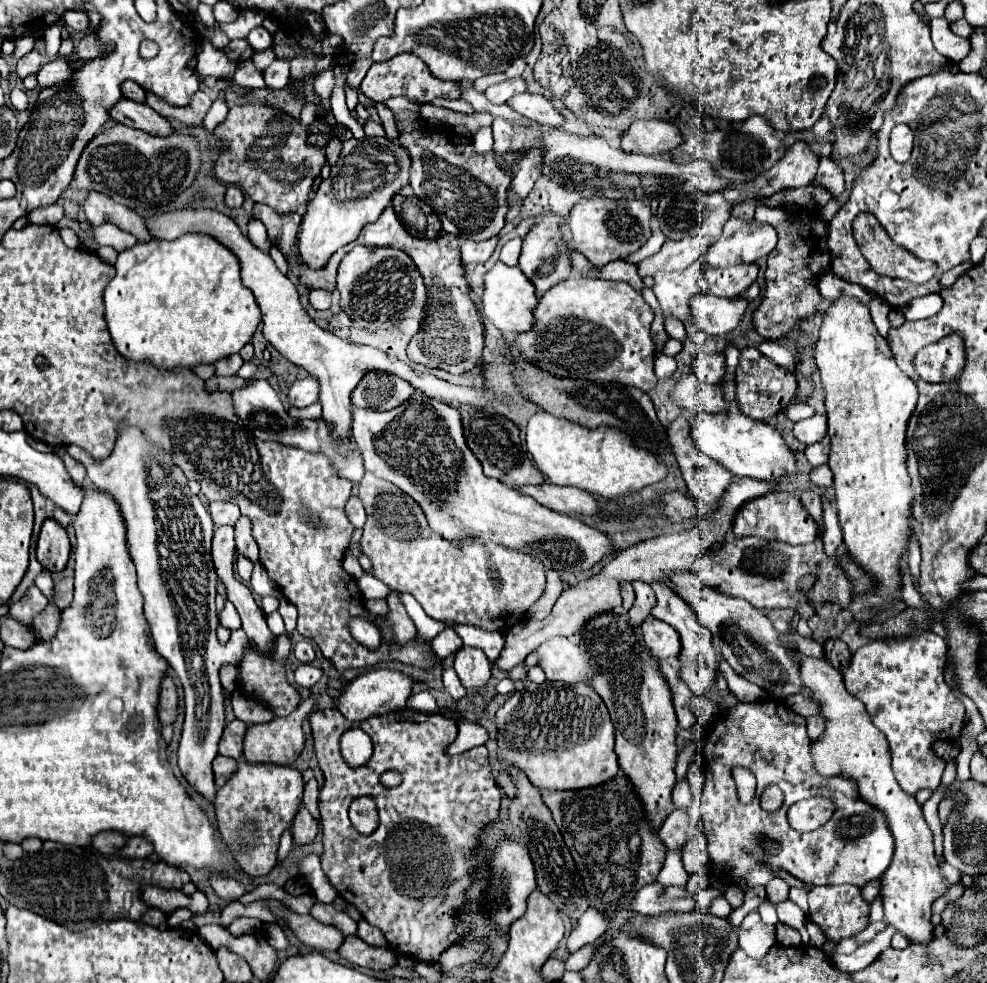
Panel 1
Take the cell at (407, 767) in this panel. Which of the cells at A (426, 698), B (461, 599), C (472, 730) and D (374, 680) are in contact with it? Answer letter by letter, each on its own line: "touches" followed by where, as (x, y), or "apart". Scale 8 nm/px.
A: touches (420, 711)
B: apart
C: touches (455, 739)
D: touches (366, 717)

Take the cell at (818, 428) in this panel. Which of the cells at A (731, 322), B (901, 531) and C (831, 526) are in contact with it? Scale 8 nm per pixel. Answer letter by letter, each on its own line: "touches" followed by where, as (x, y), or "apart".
A: apart
B: touches (826, 423)
C: apart

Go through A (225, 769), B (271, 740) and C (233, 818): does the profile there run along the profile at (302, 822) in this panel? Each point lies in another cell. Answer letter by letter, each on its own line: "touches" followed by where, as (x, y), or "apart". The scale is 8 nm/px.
A: apart
B: apart
C: touches (295, 814)

